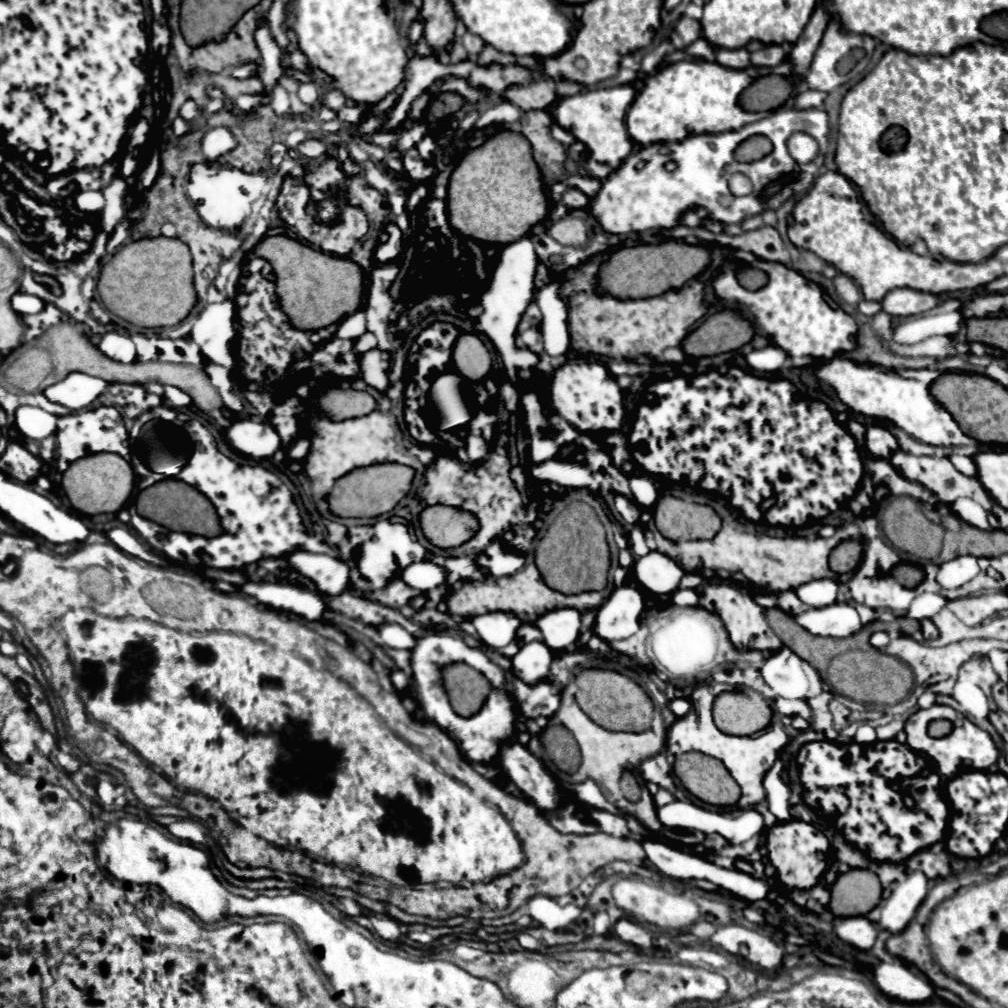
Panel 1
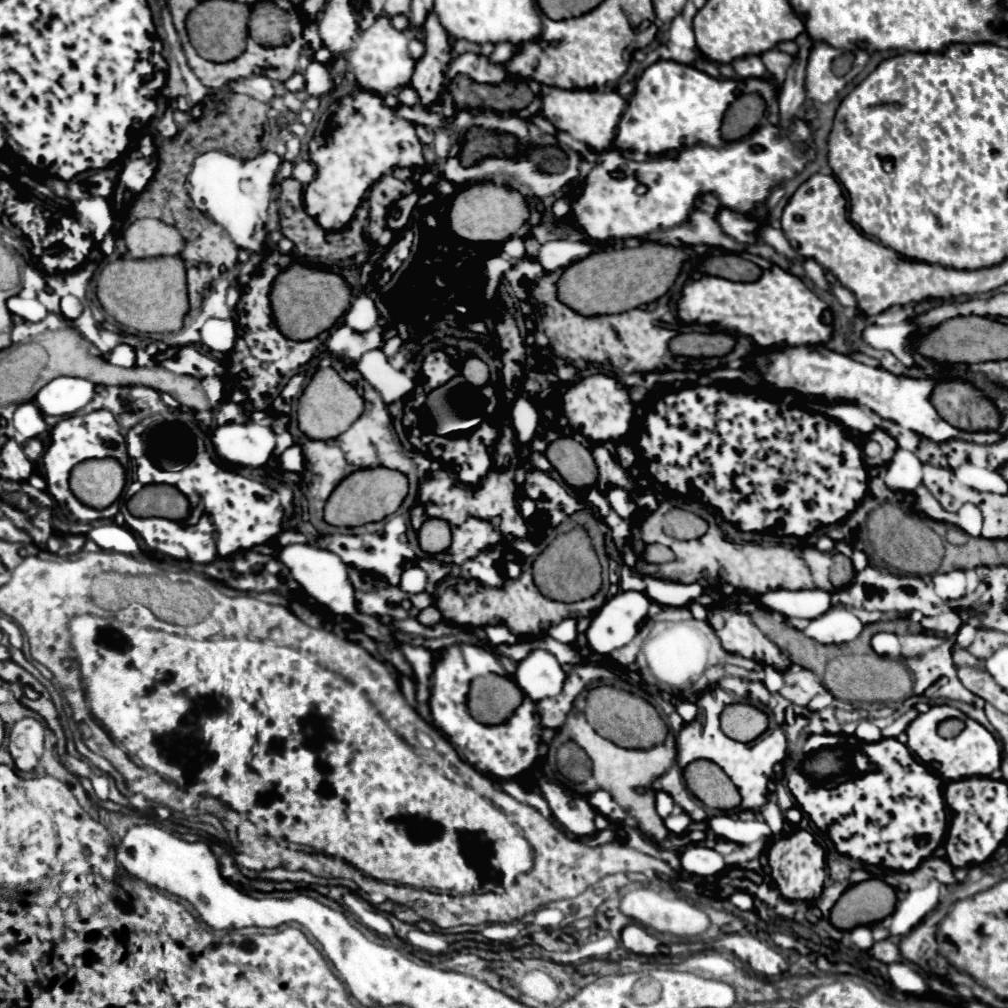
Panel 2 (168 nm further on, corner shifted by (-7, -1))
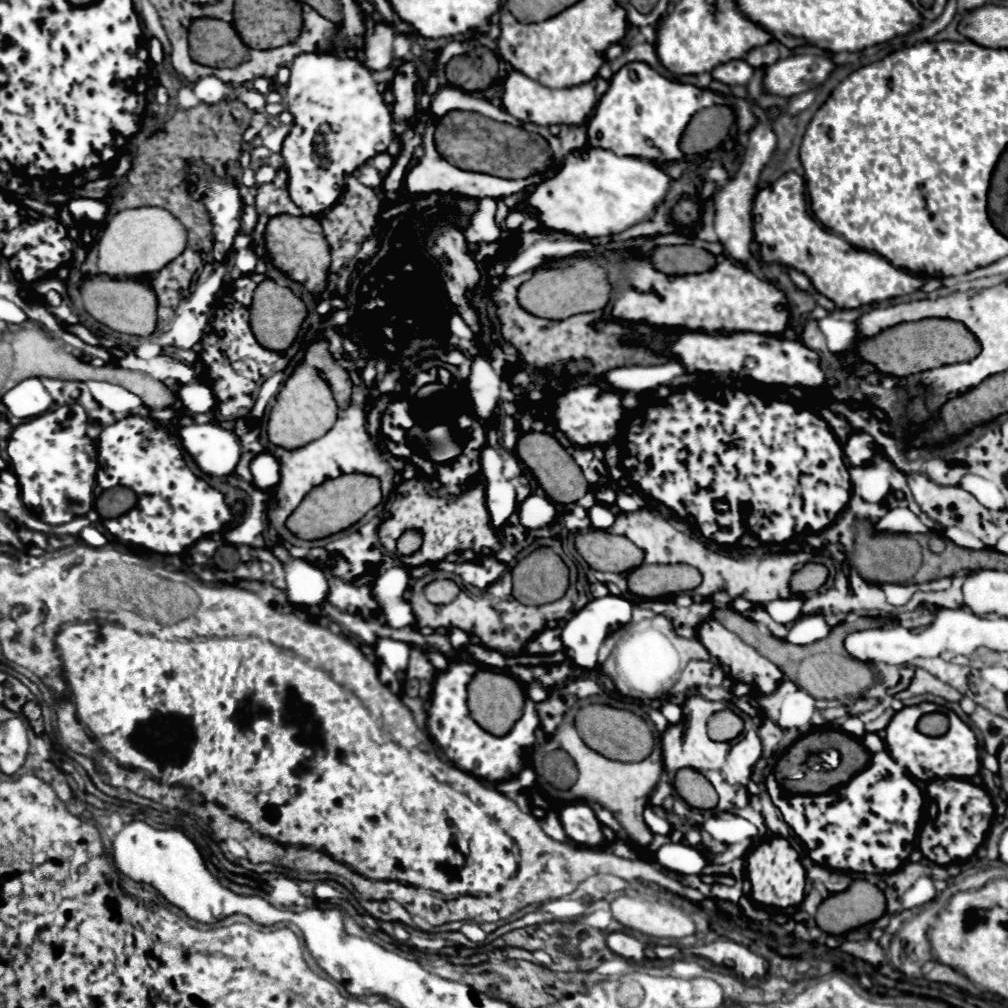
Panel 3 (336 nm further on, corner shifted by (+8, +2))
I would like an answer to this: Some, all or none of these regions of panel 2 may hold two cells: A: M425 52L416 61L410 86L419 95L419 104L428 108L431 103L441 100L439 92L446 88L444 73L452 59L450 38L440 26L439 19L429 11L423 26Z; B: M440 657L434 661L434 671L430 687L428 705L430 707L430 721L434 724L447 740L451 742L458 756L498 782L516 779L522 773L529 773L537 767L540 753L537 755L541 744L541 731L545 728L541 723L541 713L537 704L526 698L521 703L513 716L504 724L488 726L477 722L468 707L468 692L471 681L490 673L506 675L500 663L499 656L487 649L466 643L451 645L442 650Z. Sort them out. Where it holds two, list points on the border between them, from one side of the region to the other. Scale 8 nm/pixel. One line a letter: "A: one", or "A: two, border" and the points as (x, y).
A: one
B: one

